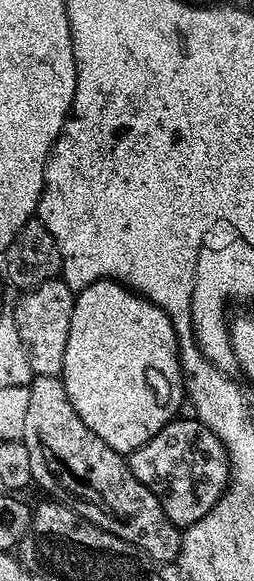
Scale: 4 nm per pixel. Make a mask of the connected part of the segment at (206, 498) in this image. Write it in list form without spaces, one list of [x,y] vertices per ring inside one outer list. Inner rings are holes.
[[[174,419],[167,422],[154,437],[143,447],[139,447],[134,453],[128,454],[129,470],[159,499],[167,519],[179,527],[184,527],[203,519],[215,503],[224,495],[225,489],[229,486],[229,452],[225,449],[225,444],[213,434],[204,423],[196,419],[181,421]]]

